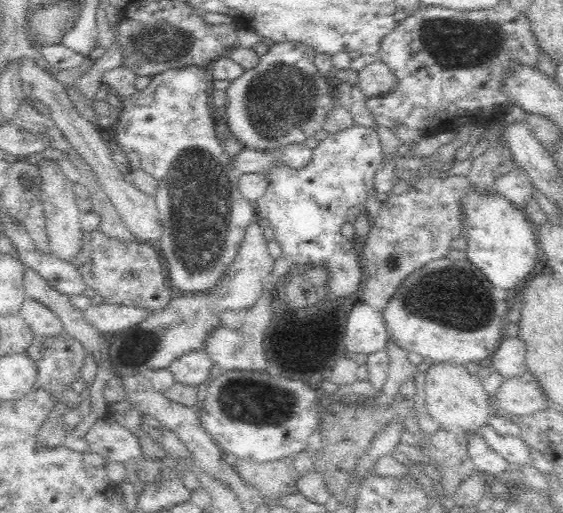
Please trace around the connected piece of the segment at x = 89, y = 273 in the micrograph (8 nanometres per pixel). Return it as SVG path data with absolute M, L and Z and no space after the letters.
M101 230L83 232L79 254L70 262L81 275L85 291L95 291L103 305L135 307L151 316L162 312L173 299L167 262L156 244L123 241Z

